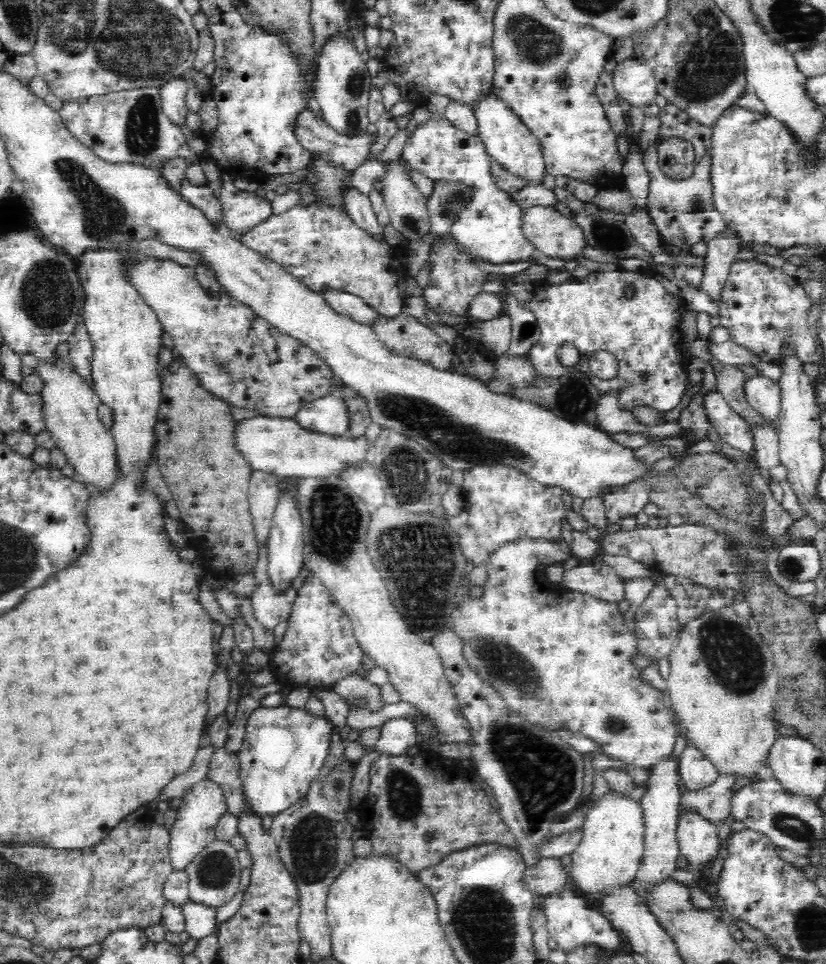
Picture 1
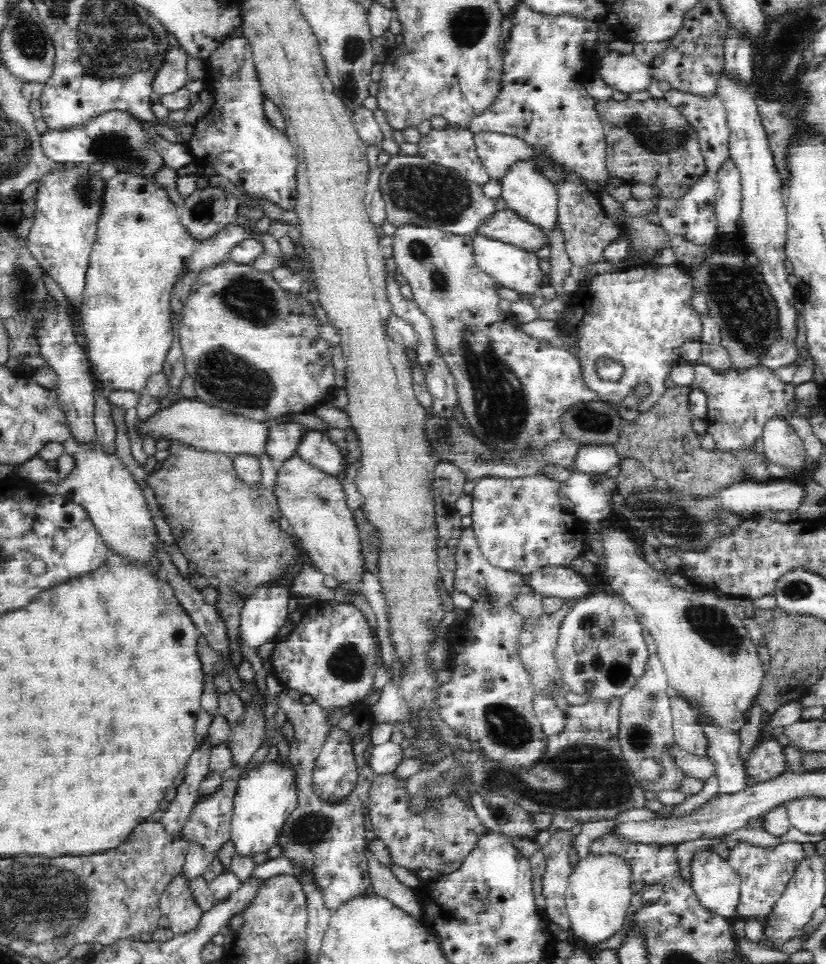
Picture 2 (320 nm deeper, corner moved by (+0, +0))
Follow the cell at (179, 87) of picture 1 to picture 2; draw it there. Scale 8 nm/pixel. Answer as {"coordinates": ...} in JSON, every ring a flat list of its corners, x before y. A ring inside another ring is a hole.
{"coordinates":[[173,47,166,56,164,67,155,75,153,91,160,96,174,94,188,85,187,61,188,55,181,47]]}

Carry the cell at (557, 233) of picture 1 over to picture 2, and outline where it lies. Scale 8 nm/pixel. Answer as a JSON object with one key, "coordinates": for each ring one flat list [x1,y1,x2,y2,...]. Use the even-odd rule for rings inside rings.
{"coordinates":[[508,208,494,212,494,216,486,220,477,232,533,253,550,242,550,235,546,229]]}

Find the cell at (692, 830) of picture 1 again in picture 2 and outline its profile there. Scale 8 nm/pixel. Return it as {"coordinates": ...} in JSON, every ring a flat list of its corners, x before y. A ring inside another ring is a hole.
{"coordinates":[[706,847,704,850,695,852,692,855,689,867,691,887,696,893,700,904,709,911,714,911,732,922,736,920,733,910,736,908,736,903,739,899,740,877,734,868,730,866,730,863,724,860,720,854,714,852,711,847]]}

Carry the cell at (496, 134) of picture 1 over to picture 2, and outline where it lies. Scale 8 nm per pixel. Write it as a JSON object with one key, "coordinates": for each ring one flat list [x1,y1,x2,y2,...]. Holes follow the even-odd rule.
{"coordinates":[[520,160,509,164,506,172,500,177,501,198,505,208,512,209,518,215,550,232,557,221,557,200,559,199,556,183,548,179,546,173,538,167,538,163,529,160]]}

